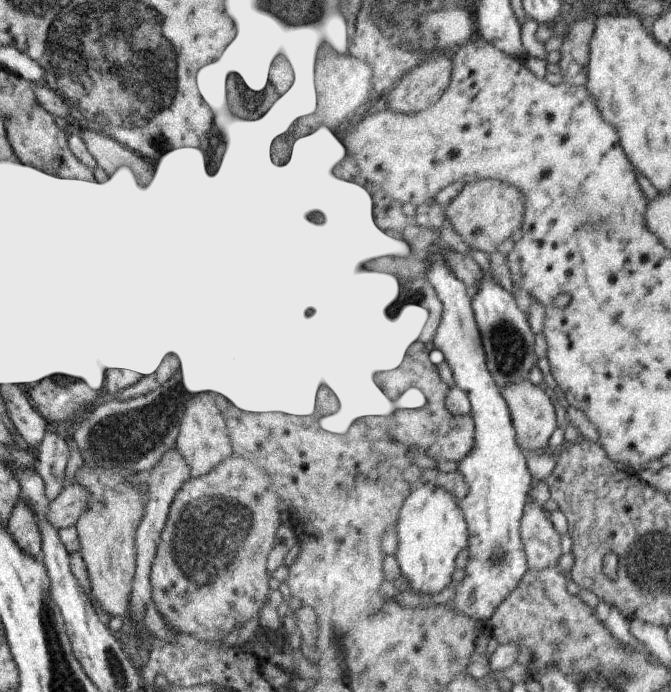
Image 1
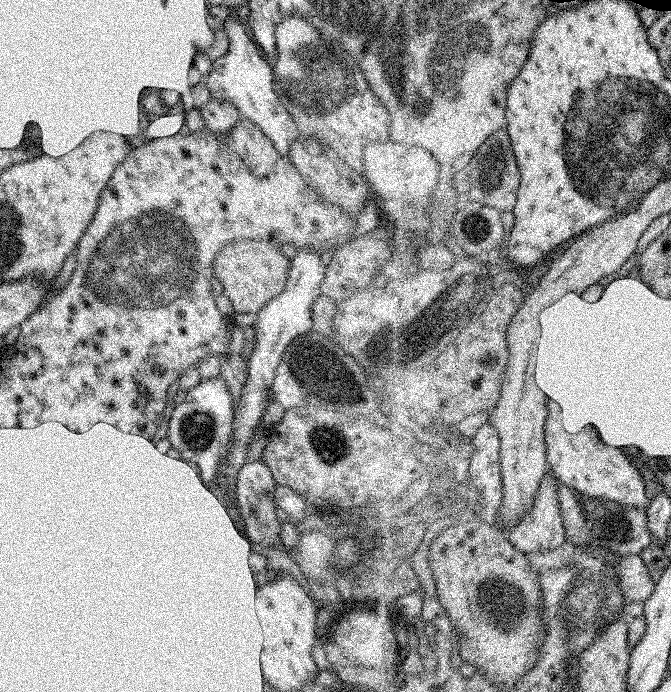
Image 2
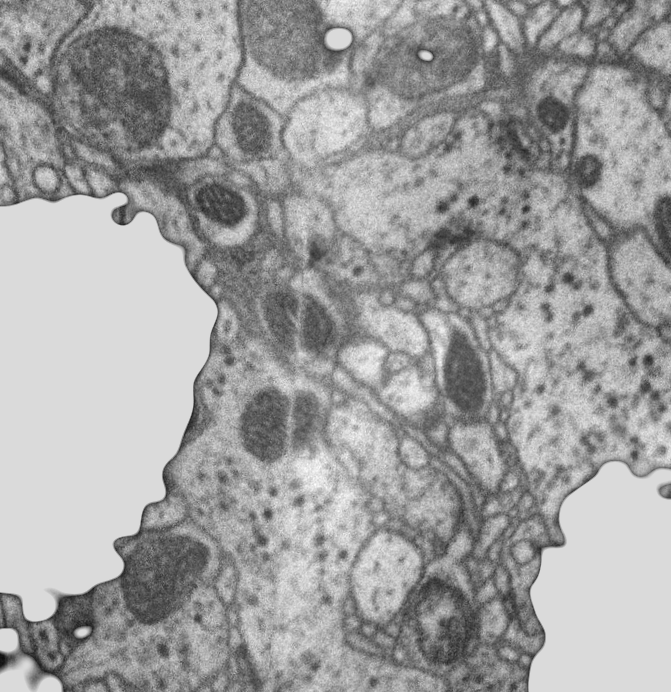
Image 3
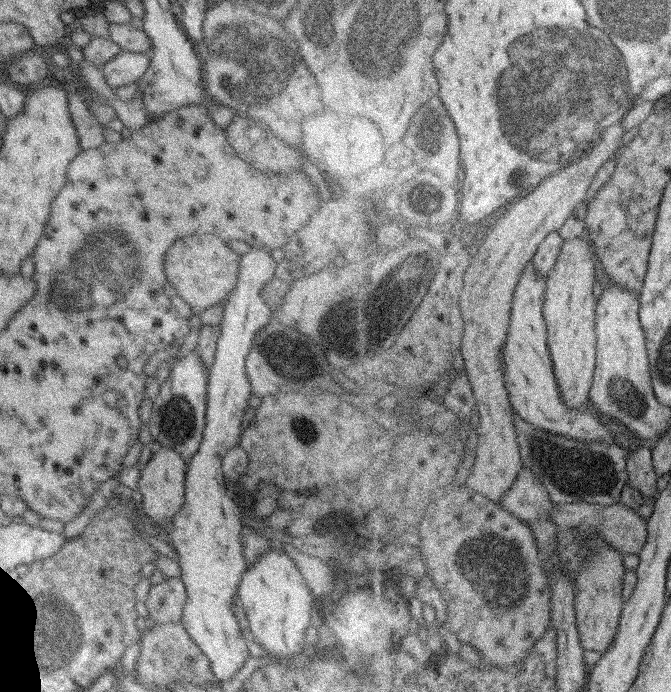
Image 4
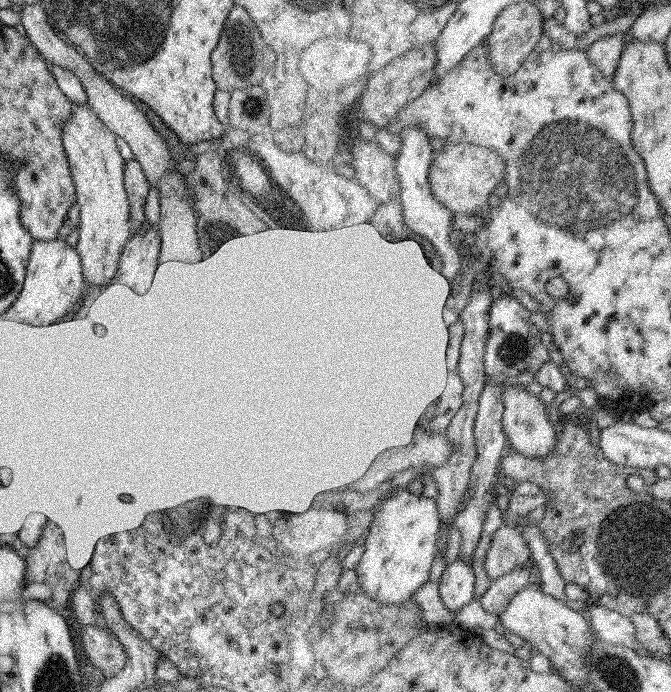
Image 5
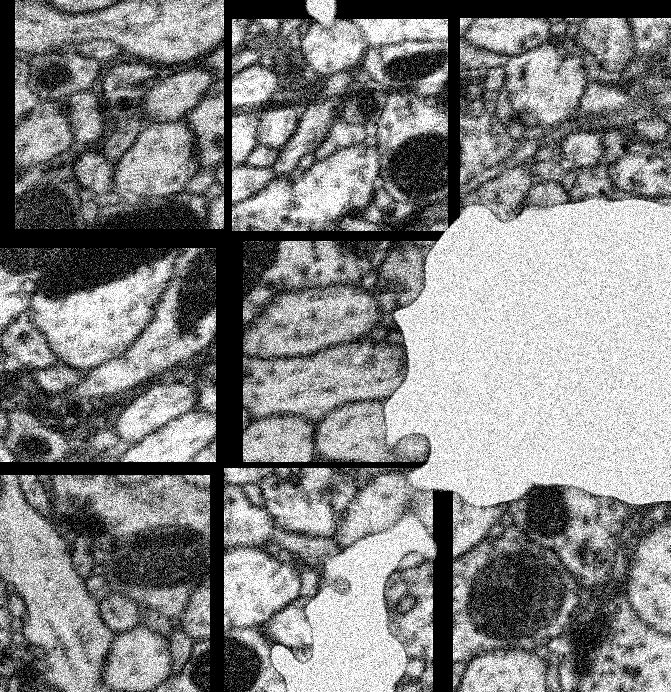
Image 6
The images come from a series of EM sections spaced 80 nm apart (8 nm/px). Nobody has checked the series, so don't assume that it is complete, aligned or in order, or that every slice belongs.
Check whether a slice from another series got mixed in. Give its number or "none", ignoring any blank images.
6

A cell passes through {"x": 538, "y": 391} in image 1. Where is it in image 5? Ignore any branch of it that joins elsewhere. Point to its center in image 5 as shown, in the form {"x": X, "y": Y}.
{"x": 525, "y": 418}

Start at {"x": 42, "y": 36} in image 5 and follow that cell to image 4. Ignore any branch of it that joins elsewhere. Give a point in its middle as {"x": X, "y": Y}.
{"x": 487, "y": 289}

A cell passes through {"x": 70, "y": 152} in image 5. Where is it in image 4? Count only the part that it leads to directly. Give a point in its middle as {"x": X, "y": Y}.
{"x": 569, "y": 304}

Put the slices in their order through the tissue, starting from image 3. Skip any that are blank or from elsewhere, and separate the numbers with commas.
3, 1, 4, 2, 5

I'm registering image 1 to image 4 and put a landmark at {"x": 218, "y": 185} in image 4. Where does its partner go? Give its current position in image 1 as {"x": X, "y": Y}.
{"x": 457, "y": 130}

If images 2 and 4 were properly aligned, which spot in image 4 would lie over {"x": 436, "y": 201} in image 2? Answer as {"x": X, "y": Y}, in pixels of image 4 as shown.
{"x": 383, "y": 173}

